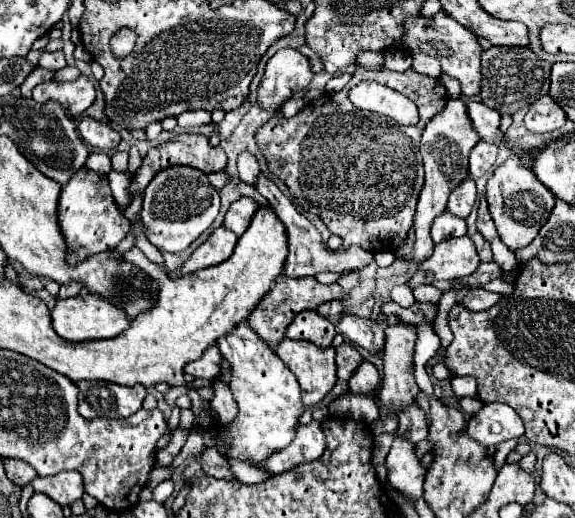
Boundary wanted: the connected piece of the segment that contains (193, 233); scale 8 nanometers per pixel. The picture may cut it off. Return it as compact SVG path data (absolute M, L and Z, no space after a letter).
M169 167L149 183L143 195L141 223L145 237L159 249L167 253L179 253L187 249L217 217L219 213L219 193L209 183L207 175L191 167Z

